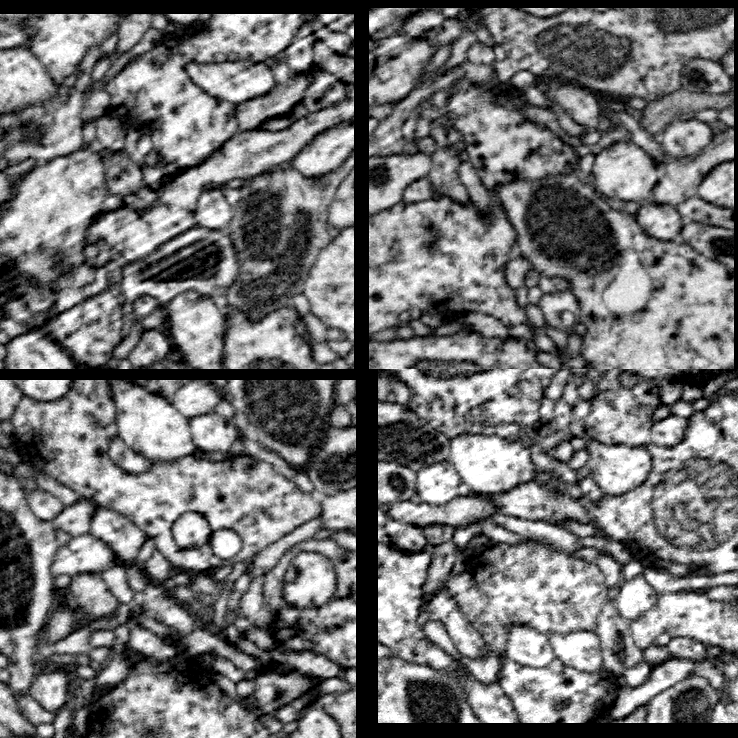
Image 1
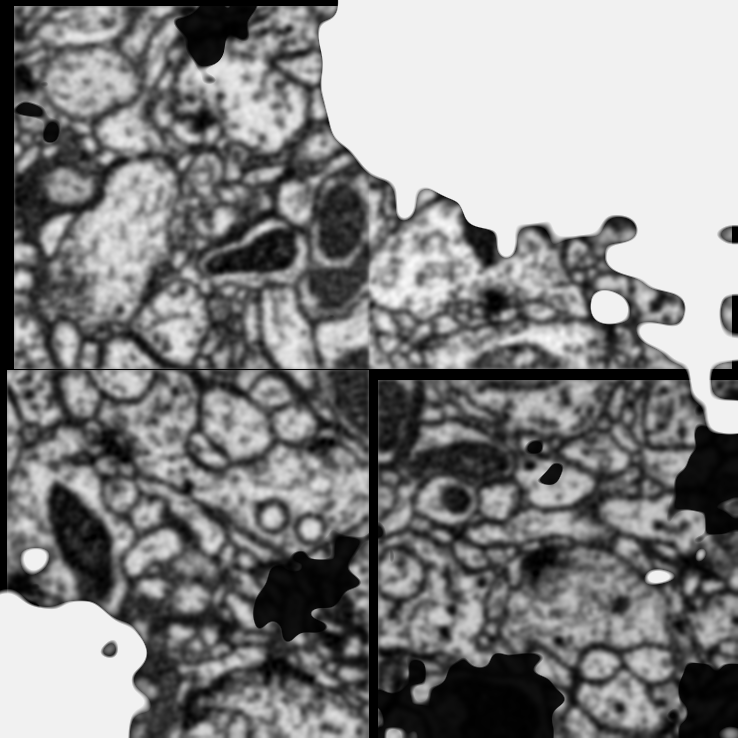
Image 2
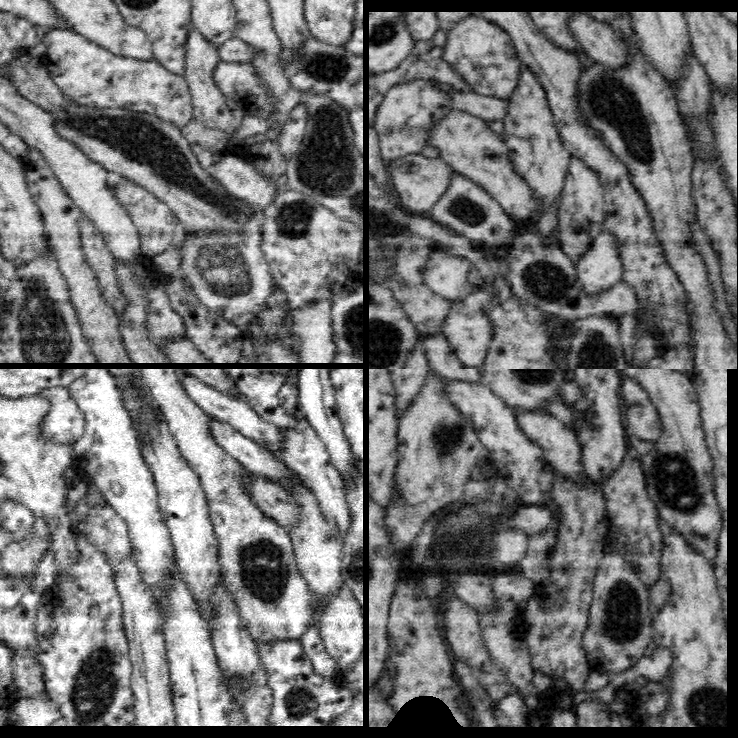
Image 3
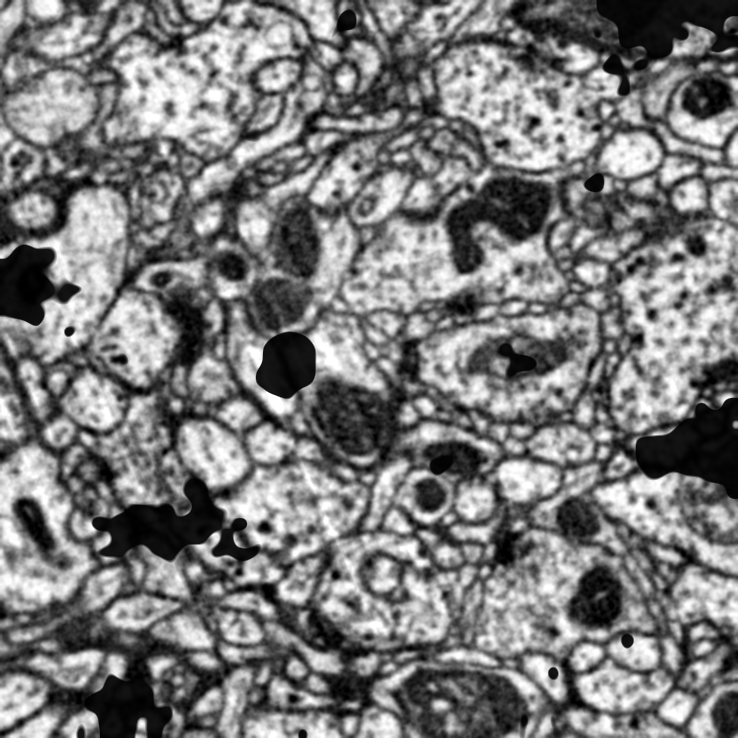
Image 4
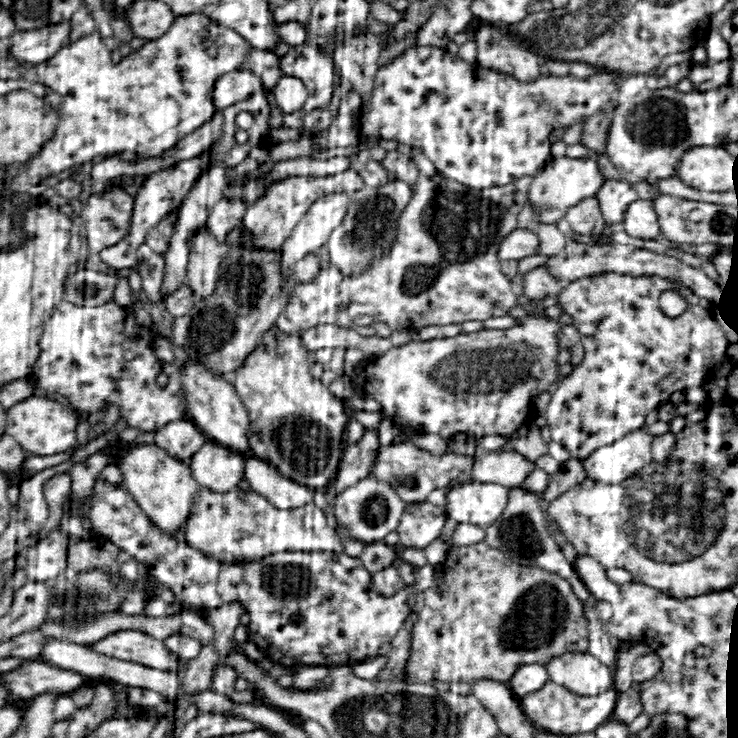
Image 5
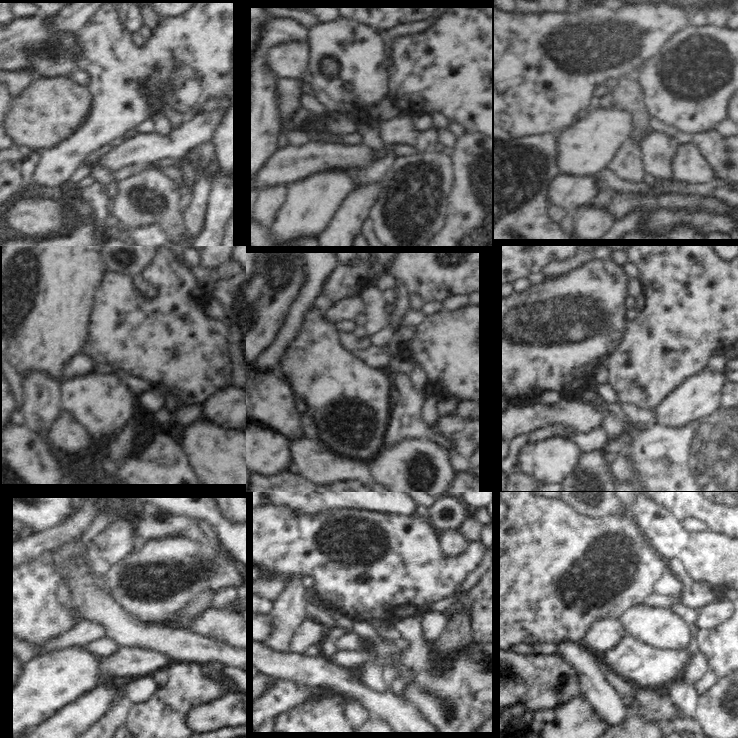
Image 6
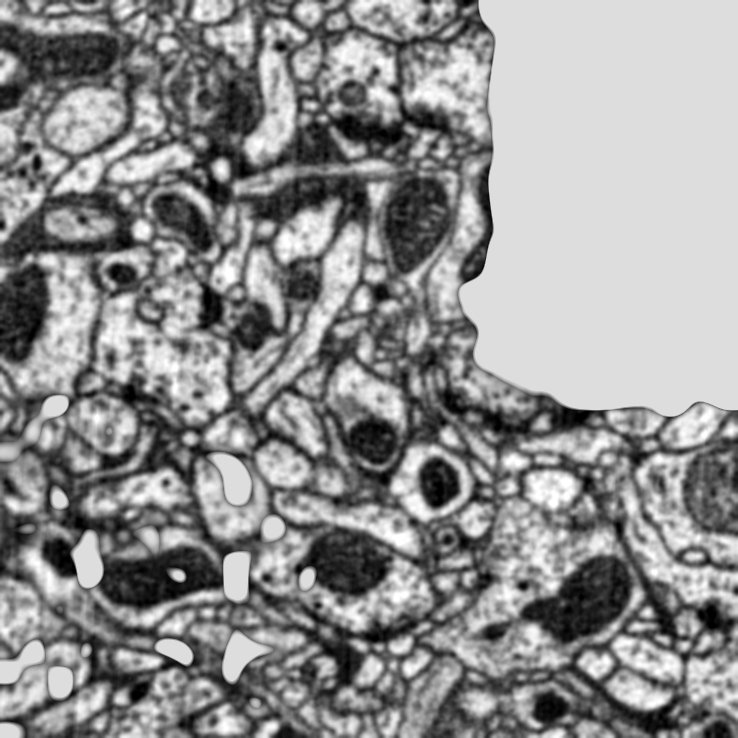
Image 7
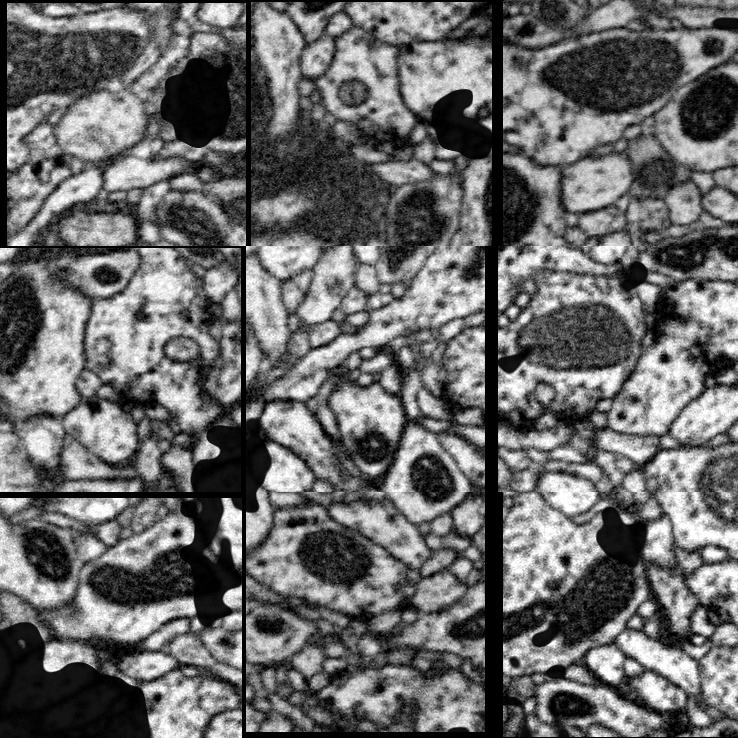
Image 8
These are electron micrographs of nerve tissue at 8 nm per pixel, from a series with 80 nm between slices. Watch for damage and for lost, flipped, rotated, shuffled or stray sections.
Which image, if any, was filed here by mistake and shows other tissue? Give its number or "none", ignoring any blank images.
3

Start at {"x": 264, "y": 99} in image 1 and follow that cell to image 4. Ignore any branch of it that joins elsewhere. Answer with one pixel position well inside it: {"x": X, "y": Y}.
{"x": 269, "y": 112}

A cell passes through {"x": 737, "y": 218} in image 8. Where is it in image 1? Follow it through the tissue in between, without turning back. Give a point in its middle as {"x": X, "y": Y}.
{"x": 663, "y": 222}

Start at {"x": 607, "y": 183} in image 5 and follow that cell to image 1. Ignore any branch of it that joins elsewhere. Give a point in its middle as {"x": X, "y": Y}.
{"x": 683, "y": 177}

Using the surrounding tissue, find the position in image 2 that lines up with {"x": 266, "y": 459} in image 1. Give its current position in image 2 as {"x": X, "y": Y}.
{"x": 345, "y": 444}

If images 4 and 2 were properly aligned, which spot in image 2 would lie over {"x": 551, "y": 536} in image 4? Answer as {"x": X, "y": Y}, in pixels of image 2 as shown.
{"x": 575, "y": 546}

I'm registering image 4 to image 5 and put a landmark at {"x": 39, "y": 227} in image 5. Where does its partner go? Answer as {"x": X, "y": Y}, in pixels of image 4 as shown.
{"x": 94, "y": 213}

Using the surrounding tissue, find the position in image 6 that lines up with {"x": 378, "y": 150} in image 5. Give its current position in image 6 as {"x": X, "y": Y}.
{"x": 421, "y": 120}

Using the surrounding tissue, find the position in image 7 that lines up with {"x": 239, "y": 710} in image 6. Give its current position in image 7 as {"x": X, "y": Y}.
{"x": 220, "y": 717}

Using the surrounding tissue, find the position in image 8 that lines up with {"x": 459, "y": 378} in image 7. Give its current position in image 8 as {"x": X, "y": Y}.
{"x": 451, "y": 378}

